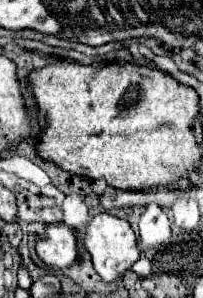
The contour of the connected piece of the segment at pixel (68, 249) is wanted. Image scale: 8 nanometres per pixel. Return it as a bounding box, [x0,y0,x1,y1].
[36,224,78,268]

